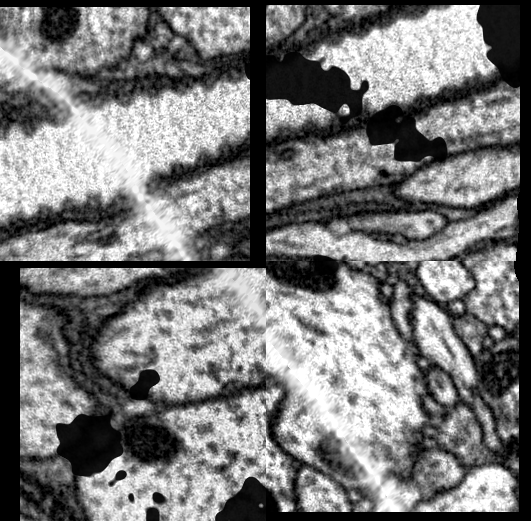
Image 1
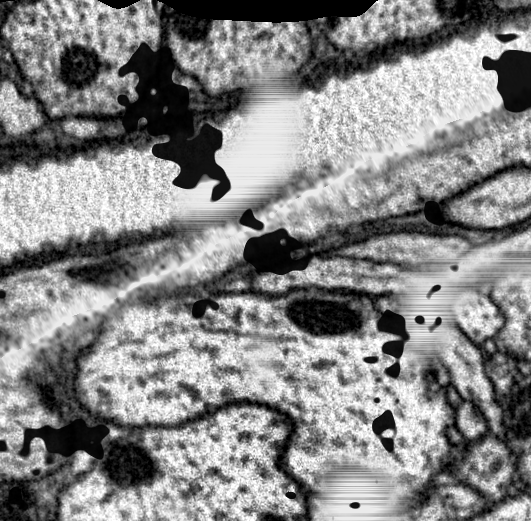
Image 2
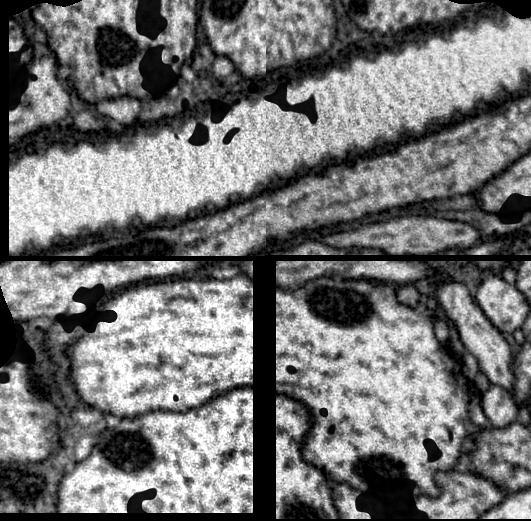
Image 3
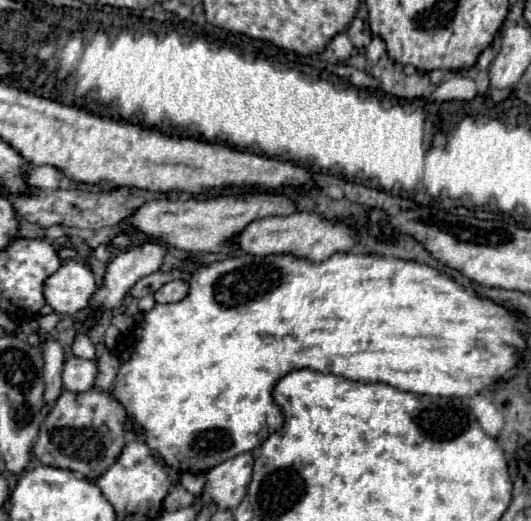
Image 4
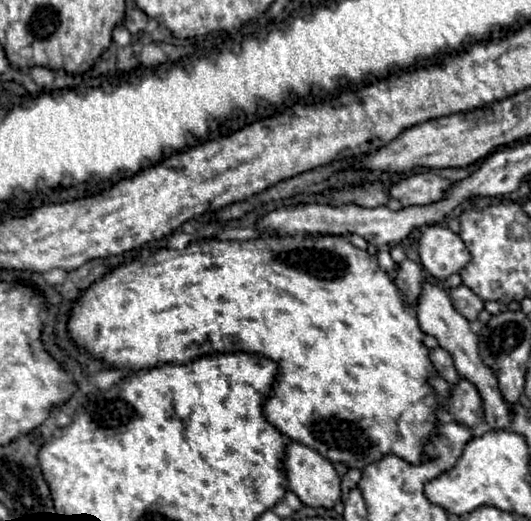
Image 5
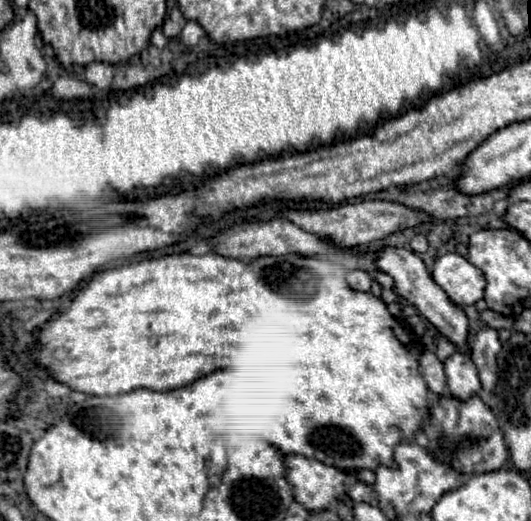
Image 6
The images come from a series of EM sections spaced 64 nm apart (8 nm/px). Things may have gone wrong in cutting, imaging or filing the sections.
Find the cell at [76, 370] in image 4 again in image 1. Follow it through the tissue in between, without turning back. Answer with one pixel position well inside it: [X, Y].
[443, 389]

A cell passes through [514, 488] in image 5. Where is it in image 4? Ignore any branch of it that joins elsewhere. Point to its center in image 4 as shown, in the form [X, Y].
[66, 511]

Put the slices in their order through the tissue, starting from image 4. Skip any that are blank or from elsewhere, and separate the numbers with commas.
4, 6, 3, 2, 1, 5

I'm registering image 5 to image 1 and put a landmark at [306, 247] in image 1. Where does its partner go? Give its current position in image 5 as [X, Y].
[301, 222]

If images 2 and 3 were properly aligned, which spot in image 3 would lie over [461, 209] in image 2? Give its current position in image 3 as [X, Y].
[479, 196]

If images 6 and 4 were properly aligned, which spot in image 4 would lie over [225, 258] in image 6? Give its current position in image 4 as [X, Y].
[311, 261]

